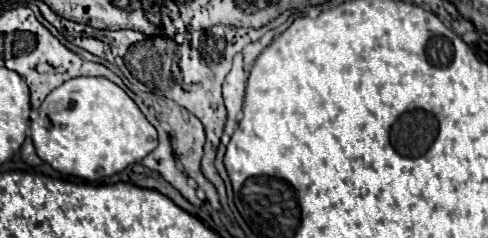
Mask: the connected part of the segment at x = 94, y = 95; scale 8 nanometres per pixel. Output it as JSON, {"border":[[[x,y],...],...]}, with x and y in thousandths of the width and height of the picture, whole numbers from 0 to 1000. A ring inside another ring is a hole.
{"border":[[[148,328],[107,378],[61,546],[74,639],[90,681],[127,731],[180,765],[291,681],[324,605],[320,538],[295,496],[275,420],[217,328]]]}

